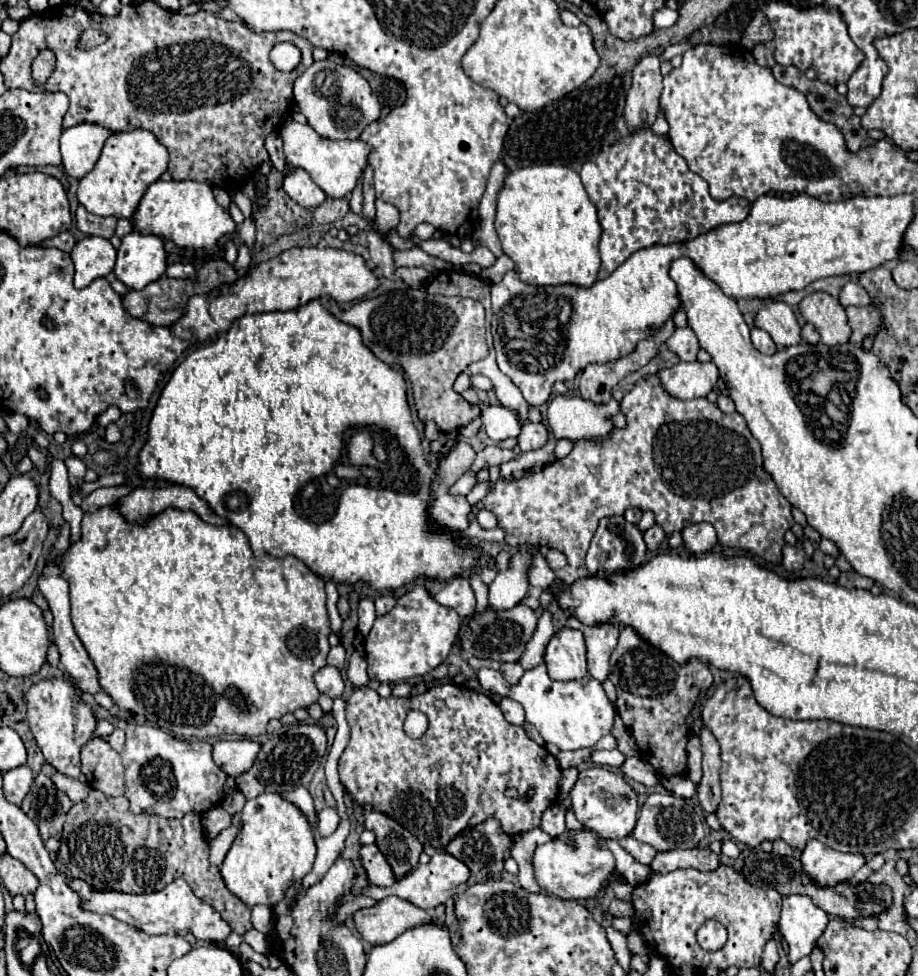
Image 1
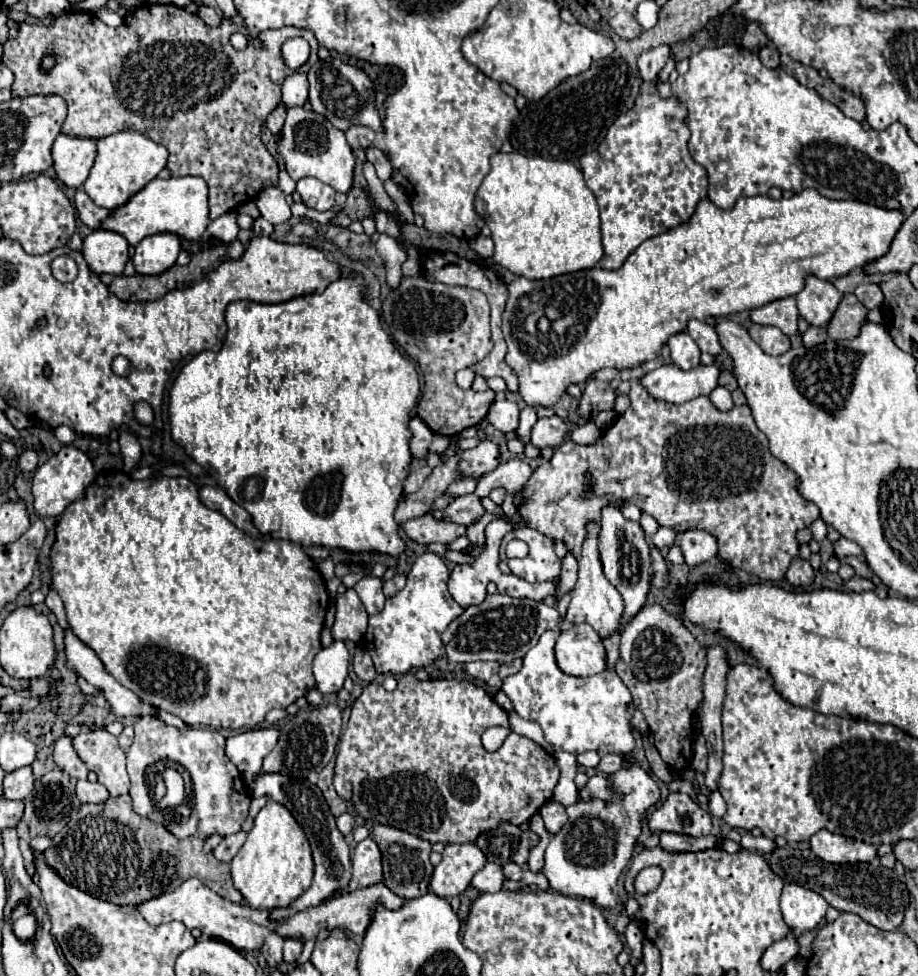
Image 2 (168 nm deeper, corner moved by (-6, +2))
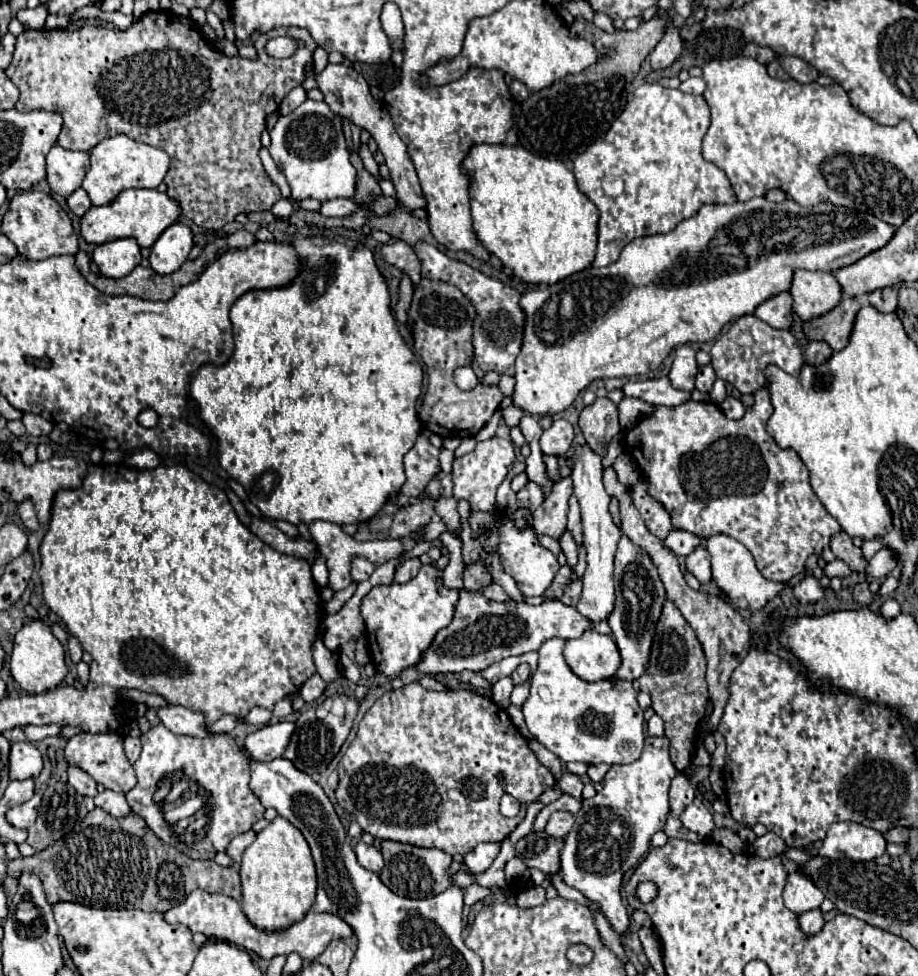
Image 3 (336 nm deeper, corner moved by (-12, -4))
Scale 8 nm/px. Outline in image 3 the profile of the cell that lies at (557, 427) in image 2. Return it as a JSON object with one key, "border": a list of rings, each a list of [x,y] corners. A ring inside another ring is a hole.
{"border":[[[558,418],[554,420],[554,424],[544,430],[542,438],[540,438],[540,448],[544,454],[552,454],[552,456],[566,456],[566,452],[570,450],[574,440],[574,428],[568,420]]]}

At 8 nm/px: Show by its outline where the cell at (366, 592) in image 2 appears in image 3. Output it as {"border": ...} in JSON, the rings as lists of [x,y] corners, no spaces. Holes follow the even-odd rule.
{"border":[[[356,556],[356,558],[352,560],[350,576],[352,576],[352,580],[354,580],[354,582],[368,580],[372,572],[374,572],[374,564],[372,564],[372,562],[368,562],[366,558],[360,558],[360,556]]]}

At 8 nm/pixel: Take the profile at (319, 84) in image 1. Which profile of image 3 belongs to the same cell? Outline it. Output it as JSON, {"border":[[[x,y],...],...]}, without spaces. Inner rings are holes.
{"border":[[[328,64],[316,76],[316,82],[318,82],[318,88],[324,94],[324,102],[330,106],[330,110],[334,114],[338,114],[342,118],[348,118],[350,122],[354,122],[360,128],[366,128],[374,136],[378,148],[382,150],[382,154],[386,158],[386,166],[390,168],[390,180],[392,180],[392,184],[396,188],[396,194],[398,194],[402,206],[408,212],[414,212],[418,208],[426,208],[426,200],[424,200],[424,194],[422,194],[414,164],[412,164],[412,160],[410,160],[410,156],[406,152],[406,144],[396,134],[388,110],[384,110],[384,106],[372,98],[366,80],[360,74],[356,74],[354,68],[348,68],[344,64]]]}

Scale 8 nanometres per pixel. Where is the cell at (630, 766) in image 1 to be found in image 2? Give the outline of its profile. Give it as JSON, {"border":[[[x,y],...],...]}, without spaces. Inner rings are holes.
{"border":[[[606,754],[600,760],[600,764],[596,766],[596,770],[604,772],[604,774],[614,774],[614,772],[622,770],[622,766],[624,766],[624,756],[622,754]]]}

